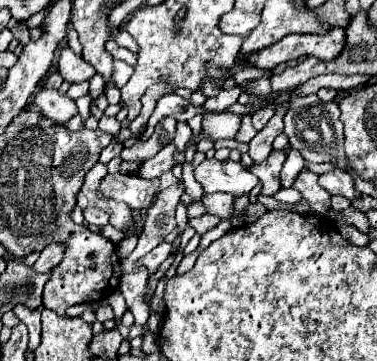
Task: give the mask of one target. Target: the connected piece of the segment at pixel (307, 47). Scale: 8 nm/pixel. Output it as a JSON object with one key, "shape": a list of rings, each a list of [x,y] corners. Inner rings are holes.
{"shape":[[[331,27],[327,33],[291,33],[277,41],[275,45],[263,49],[263,53],[255,53],[249,63],[261,69],[275,69],[279,63],[287,63],[289,59],[297,59],[301,55],[313,55],[321,61],[333,61],[341,55],[345,47],[345,29]]]}

